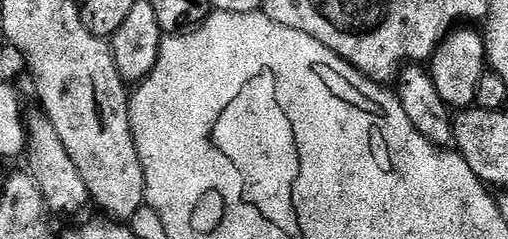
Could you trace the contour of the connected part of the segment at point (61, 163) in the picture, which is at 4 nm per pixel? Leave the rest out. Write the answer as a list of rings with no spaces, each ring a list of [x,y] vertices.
[[[41,110],[28,111],[24,115],[24,130],[27,134],[25,159],[27,158],[28,167],[26,166],[26,169],[41,188],[48,211],[54,215],[55,213],[75,214],[81,208],[88,206],[90,194],[86,178],[77,171],[73,158],[66,151],[65,144],[62,143],[61,136],[57,133],[57,128],[52,126],[47,114]]]

